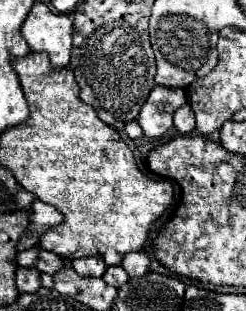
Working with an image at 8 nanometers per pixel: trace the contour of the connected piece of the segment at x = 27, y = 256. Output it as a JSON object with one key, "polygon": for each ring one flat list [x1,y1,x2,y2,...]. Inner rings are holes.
{"polygon":[[31,247,31,249,27,249,27,251,21,251,21,253,17,255,17,265,19,265,19,267,33,267,37,255,39,255,37,247]]}

